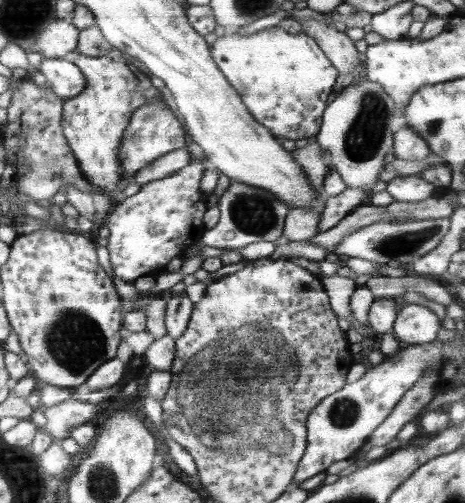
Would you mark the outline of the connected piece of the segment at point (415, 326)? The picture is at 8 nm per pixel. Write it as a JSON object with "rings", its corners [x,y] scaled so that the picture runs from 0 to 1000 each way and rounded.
{"rings":[[[867,602],[845,644],[849,672],[871,688],[929,680],[944,654],[942,628],[929,616],[892,602]]]}

